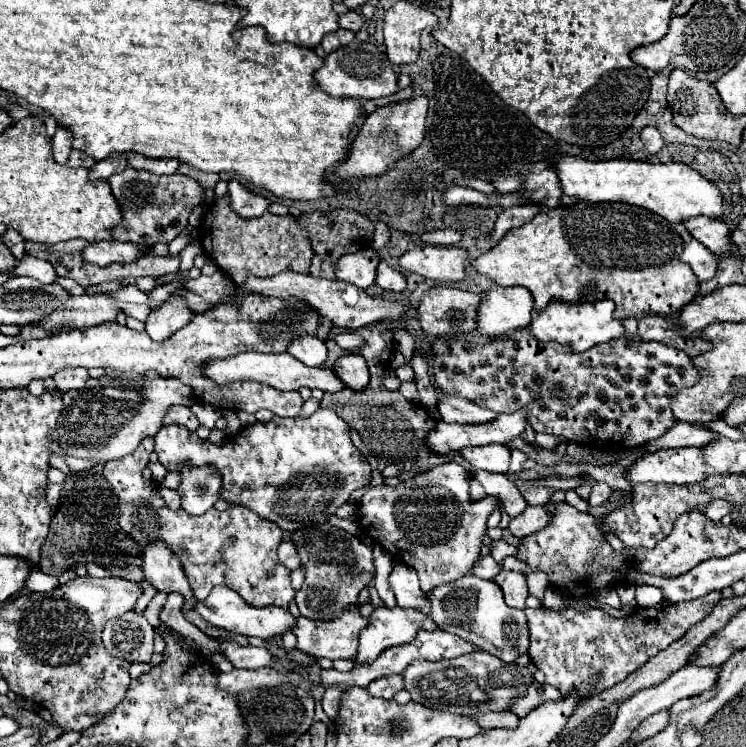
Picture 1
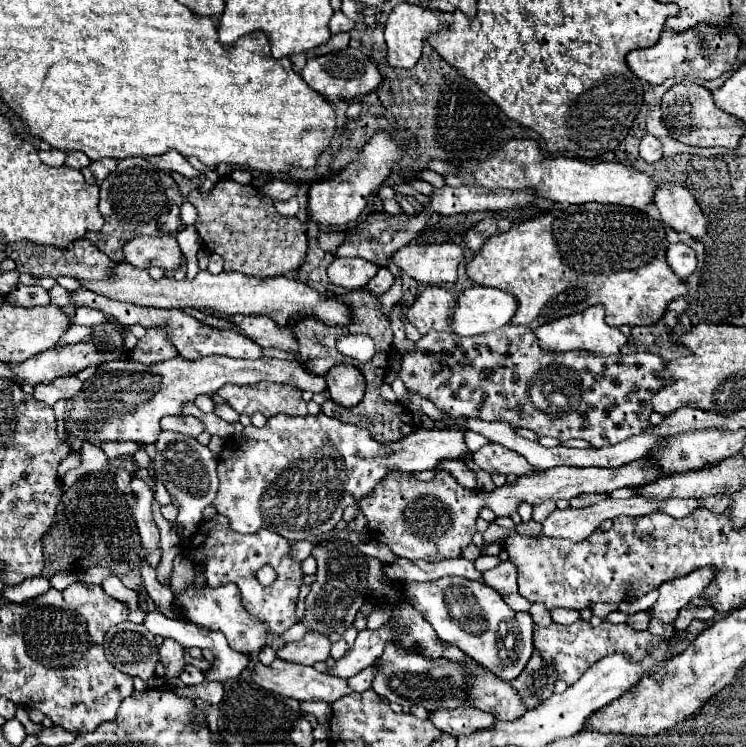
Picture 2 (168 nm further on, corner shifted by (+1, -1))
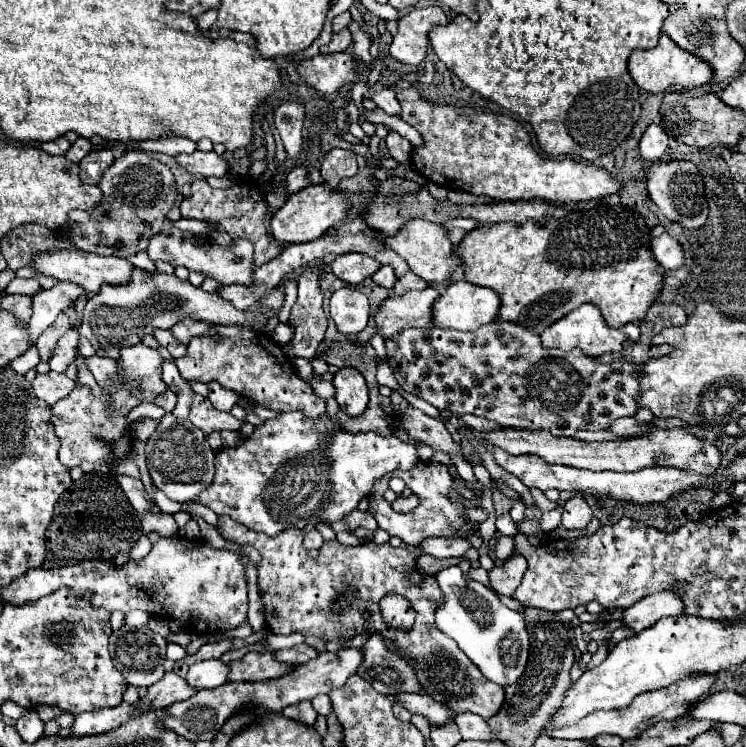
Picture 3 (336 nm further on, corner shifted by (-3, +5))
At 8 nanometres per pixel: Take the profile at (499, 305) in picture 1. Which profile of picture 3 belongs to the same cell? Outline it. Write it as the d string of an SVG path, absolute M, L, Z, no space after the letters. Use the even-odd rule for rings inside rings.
M466 280L454 282L446 288L440 300L434 302L434 324L440 328L472 332L494 322L500 304L502 300L492 288L474 286Z

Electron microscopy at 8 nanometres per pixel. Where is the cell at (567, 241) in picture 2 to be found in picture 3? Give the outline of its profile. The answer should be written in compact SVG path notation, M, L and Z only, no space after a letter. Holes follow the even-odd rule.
M598 202L592 208L582 206L562 218L548 216L544 224L528 220L524 224L480 226L468 232L454 252L458 252L462 258L468 282L492 288L500 294L502 308L498 320L516 322L540 334L552 322L560 320L586 302L596 304L602 310L606 324L612 328L624 326L628 322L642 322L664 284L664 272L652 256L650 240L652 234L644 216L620 204L608 206L606 202Z

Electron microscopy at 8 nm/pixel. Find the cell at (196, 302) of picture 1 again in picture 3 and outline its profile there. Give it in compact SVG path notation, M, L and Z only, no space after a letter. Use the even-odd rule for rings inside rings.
M74 250L74 252L44 252L40 258L34 258L32 268L46 274L46 276L54 276L56 280L68 280L68 282L80 284L90 294L98 294L100 286L104 282L110 286L128 284L132 280L134 264L130 264L126 258L118 258L118 256L100 256L94 252Z

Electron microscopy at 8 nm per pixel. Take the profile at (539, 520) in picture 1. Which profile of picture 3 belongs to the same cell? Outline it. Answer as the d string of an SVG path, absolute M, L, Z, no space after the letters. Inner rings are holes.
M574 496L564 504L562 526L566 530L586 530L592 520L592 510L582 496Z

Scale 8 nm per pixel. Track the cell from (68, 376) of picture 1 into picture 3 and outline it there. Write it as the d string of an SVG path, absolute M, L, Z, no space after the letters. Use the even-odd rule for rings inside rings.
M50 370L46 374L38 374L32 382L32 388L40 400L44 400L46 404L52 406L60 398L68 396L76 388L76 382L70 380L66 374L58 374L58 372Z

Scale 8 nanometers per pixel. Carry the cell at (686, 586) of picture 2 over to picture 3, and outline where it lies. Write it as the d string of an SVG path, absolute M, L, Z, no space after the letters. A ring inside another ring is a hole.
M656 592L626 608L622 618L624 626L632 628L634 632L640 632L654 626L664 616L678 616L678 614L684 614L682 596L678 596L676 592Z

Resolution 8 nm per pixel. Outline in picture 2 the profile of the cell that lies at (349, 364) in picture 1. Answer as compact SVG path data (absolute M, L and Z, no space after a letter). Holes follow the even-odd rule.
M336 364L334 368L330 368L330 372L326 374L326 384L330 398L344 408L356 406L362 400L366 388L362 372L350 364Z

